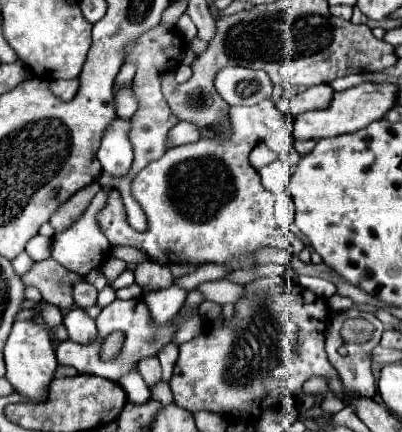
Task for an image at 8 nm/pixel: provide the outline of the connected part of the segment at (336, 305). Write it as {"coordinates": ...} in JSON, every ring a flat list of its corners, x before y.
{"coordinates":[[335,294,328,299,328,305,333,311,339,312,351,308,353,301,348,297]]}

